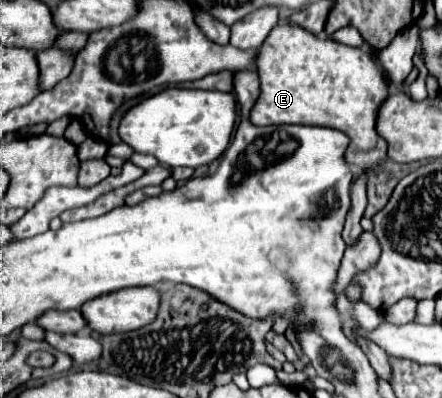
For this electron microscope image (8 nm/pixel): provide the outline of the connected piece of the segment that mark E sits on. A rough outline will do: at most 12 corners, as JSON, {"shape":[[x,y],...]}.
{"shape":[[280,22],[256,54],[254,126],[350,136],[346,160],[386,158],[384,72],[362,48]]}

